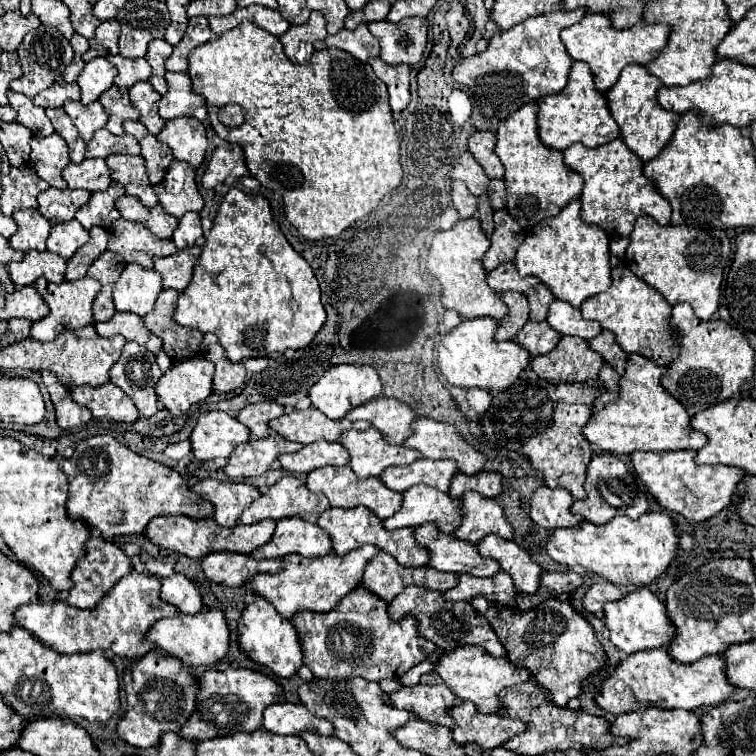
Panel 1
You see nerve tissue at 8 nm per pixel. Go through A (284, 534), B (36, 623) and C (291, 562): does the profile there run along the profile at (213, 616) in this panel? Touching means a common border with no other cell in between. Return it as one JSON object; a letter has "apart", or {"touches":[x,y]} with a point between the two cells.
{"A":"apart","B":{"touches":[153,626]},"C":"apart"}

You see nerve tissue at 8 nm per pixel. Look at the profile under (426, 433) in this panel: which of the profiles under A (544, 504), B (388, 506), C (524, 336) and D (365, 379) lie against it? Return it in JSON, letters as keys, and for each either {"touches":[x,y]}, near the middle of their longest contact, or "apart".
{"A":"apart","B":"apart","C":"apart","D":"apart"}

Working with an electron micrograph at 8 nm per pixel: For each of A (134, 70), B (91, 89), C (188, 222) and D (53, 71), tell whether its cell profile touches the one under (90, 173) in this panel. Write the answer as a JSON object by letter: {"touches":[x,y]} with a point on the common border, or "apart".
{"A":"apart","B":"apart","C":"apart","D":"apart"}

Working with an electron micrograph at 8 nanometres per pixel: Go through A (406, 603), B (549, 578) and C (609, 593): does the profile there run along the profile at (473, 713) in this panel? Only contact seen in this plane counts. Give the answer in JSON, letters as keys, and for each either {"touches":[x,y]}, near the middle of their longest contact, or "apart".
{"A":"apart","B":"apart","C":"apart"}

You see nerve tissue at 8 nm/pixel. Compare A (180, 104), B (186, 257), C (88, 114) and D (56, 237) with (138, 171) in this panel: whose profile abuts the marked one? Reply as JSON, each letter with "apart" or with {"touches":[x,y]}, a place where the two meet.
{"A":"apart","B":"apart","C":"apart","D":"apart"}

